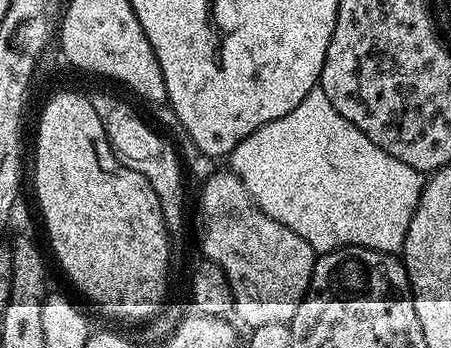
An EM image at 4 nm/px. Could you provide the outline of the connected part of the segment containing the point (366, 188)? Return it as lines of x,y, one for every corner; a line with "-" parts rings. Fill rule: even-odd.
318,87
294,111
242,139
230,160
231,172
242,179
253,203
302,235
317,255
351,245
399,254
426,180
420,170
366,139
350,119
342,119

